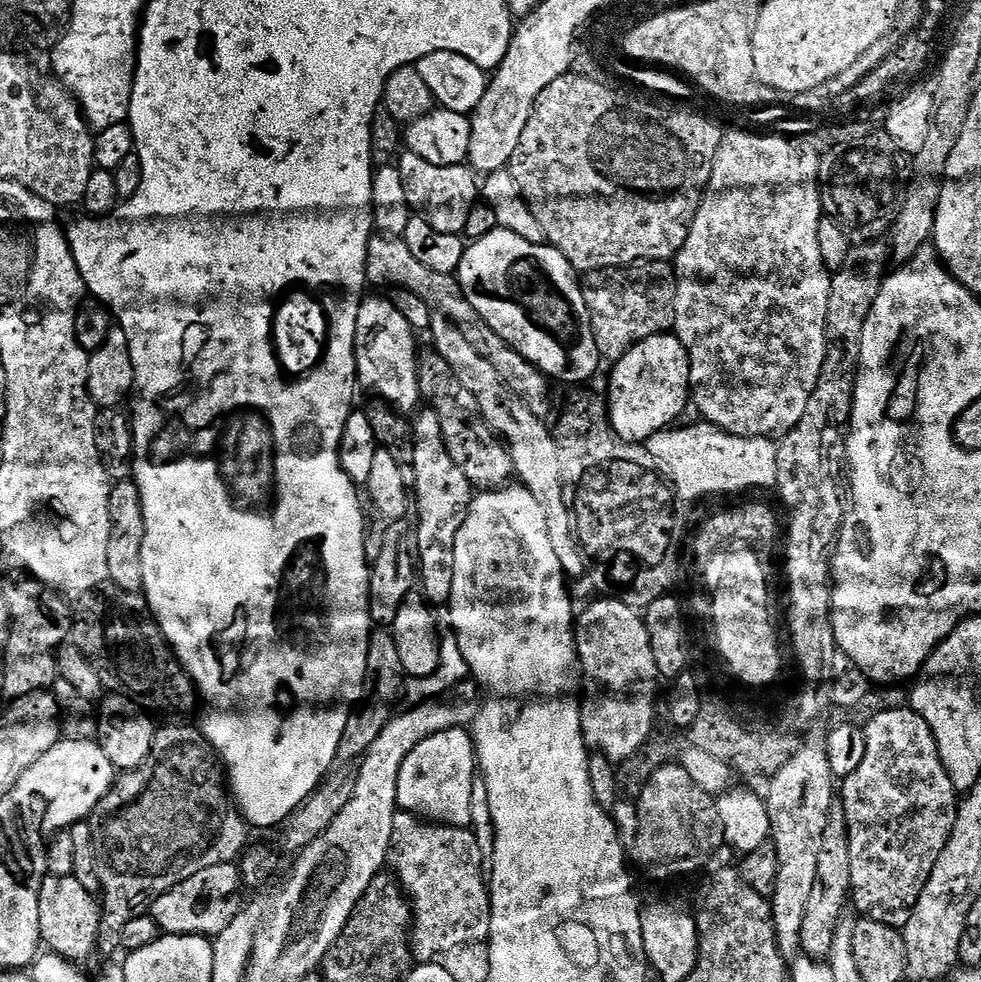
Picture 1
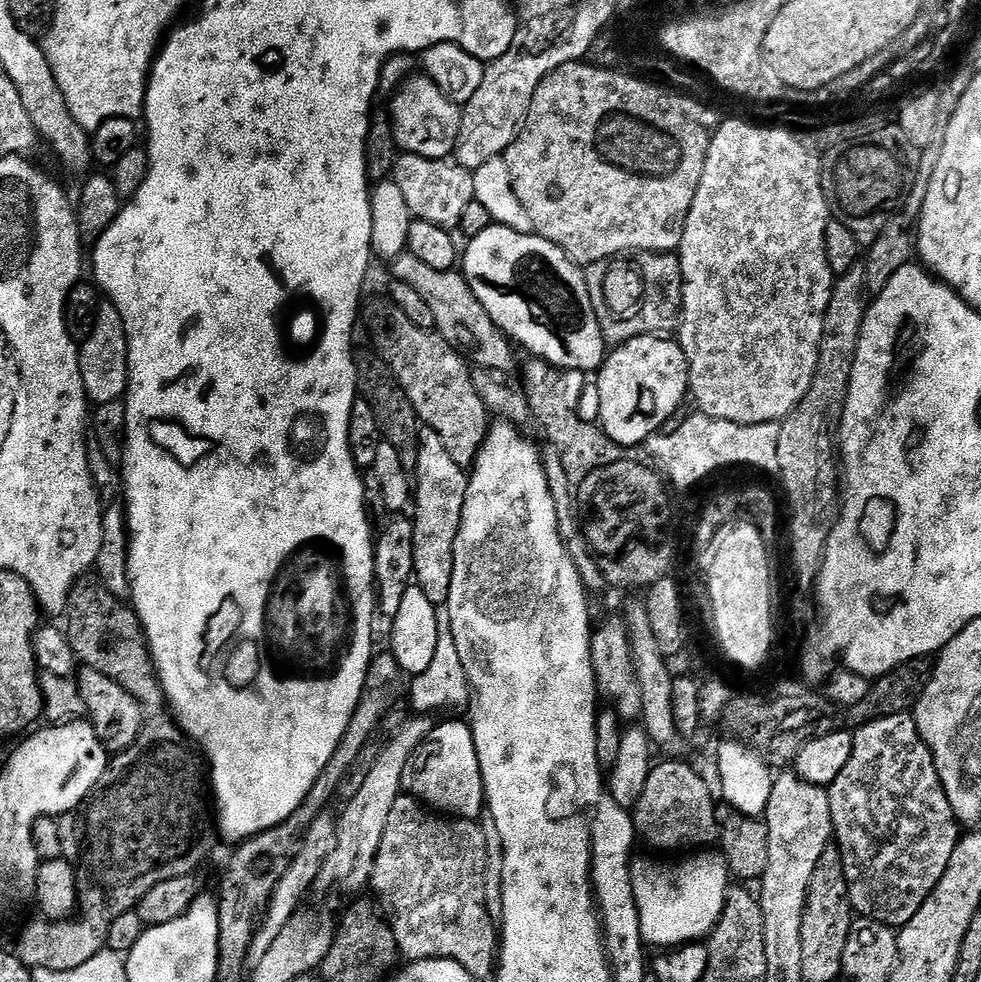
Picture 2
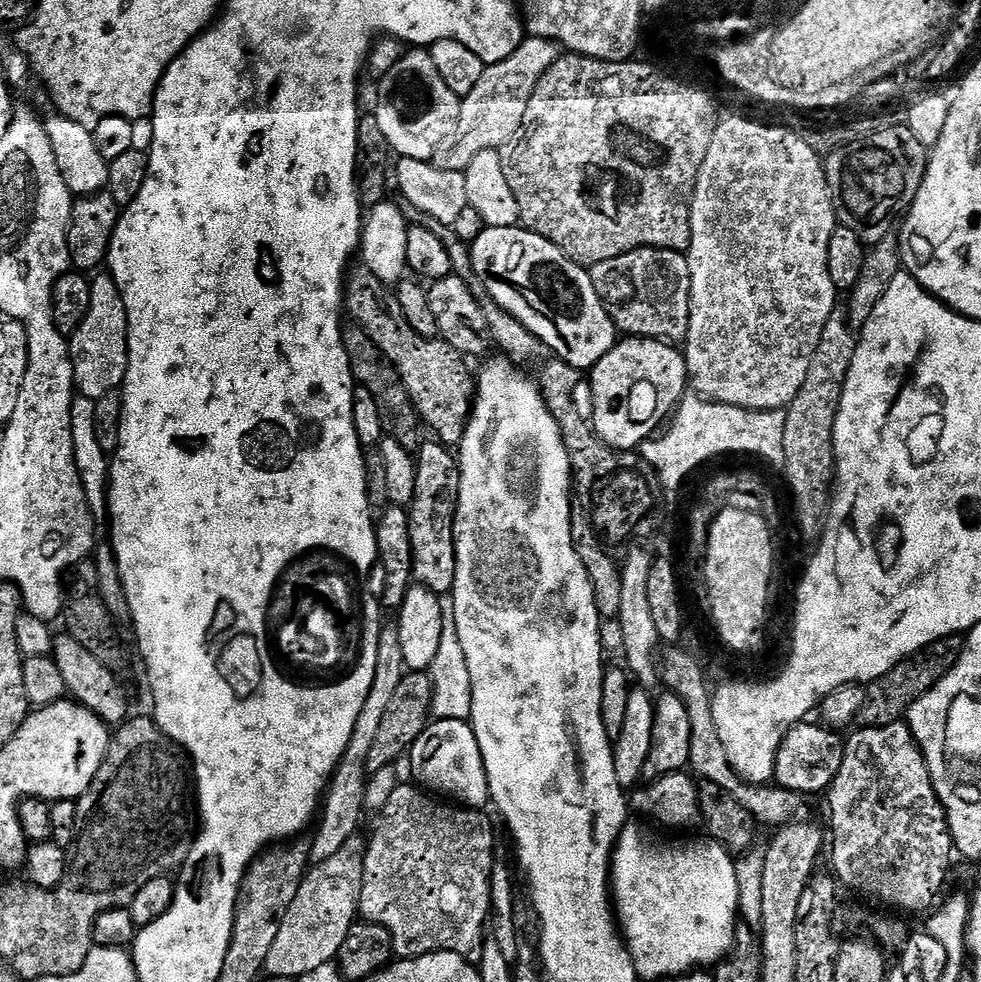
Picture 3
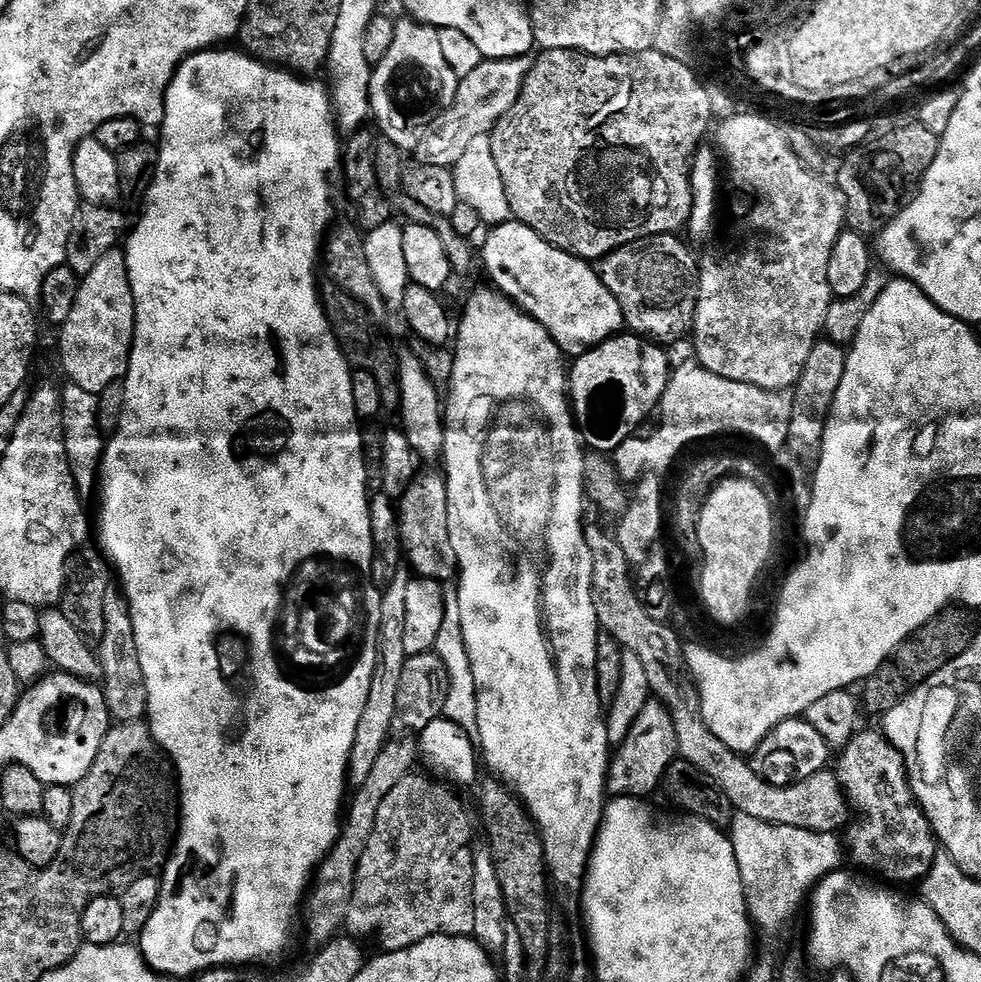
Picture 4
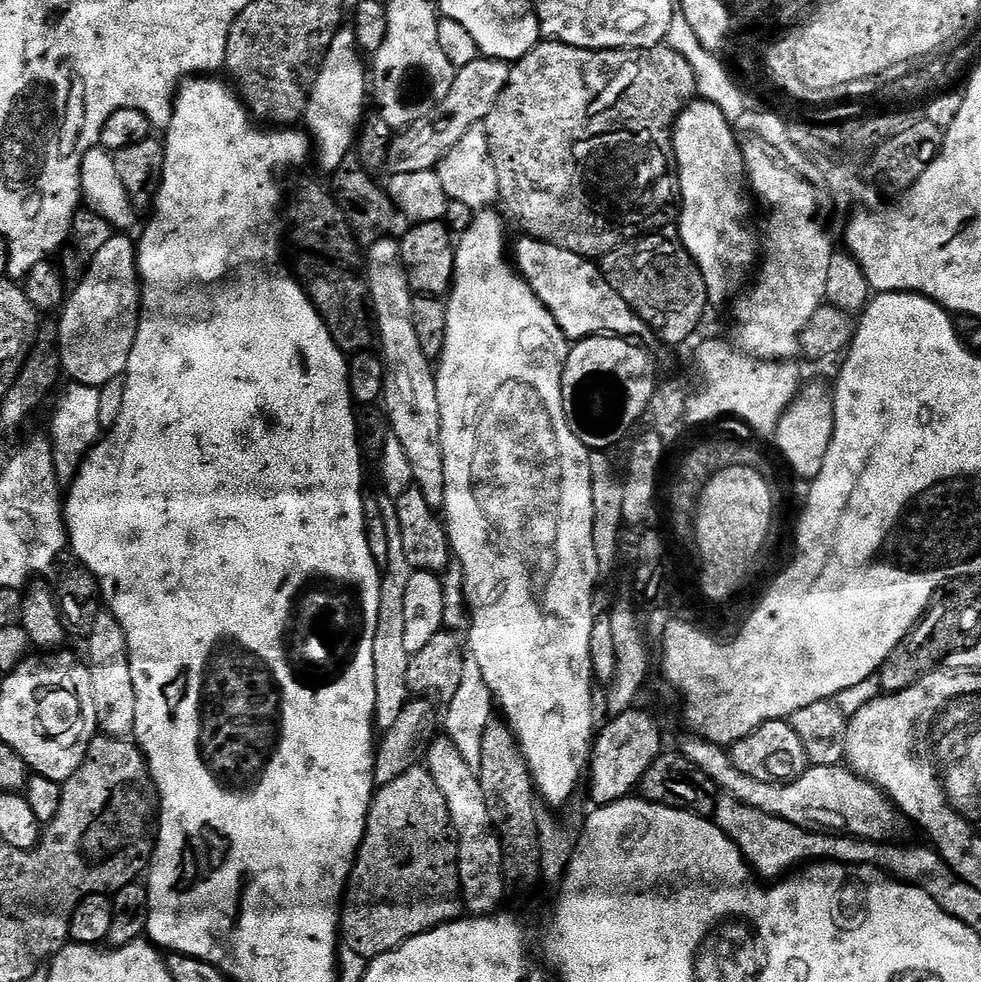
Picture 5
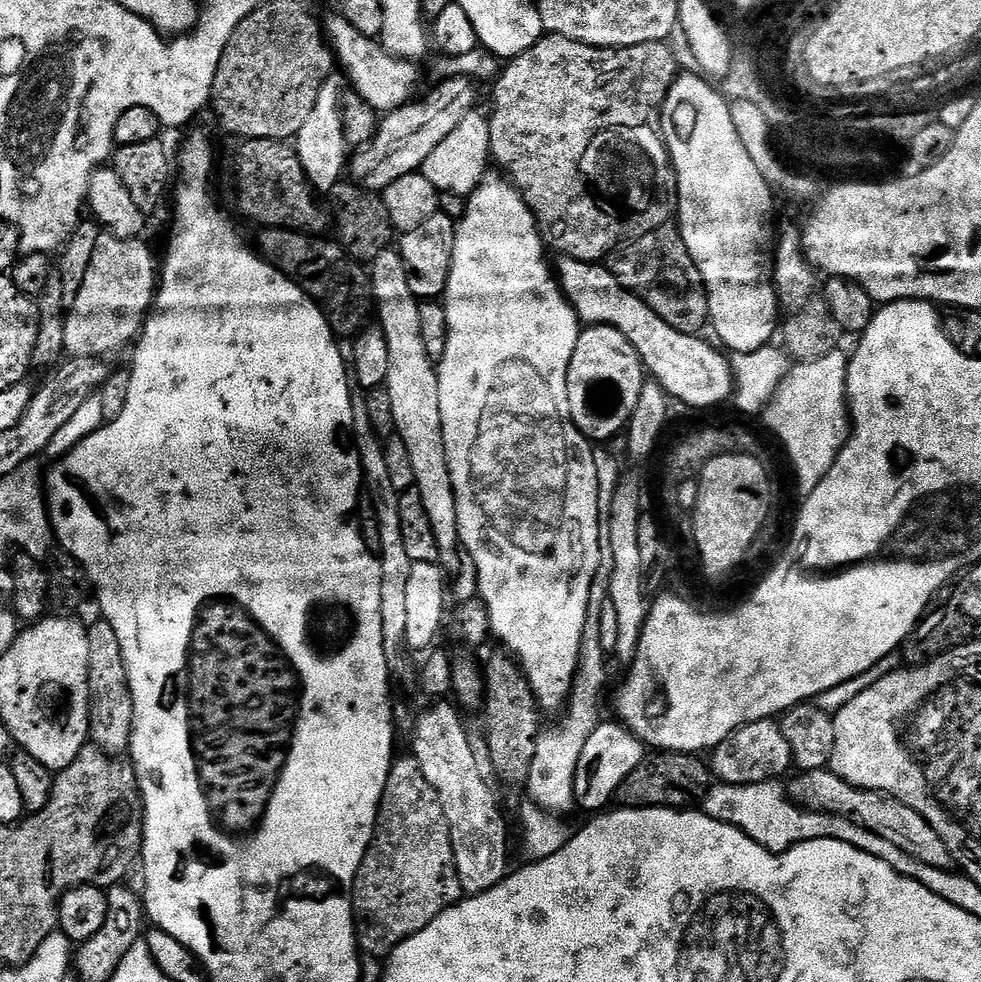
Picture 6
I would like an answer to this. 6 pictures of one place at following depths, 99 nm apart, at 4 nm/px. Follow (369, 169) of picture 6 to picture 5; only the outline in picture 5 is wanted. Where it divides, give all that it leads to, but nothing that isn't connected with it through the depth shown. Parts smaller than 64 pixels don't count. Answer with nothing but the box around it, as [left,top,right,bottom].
[388,58,508,172]

